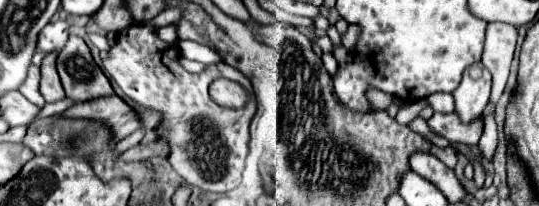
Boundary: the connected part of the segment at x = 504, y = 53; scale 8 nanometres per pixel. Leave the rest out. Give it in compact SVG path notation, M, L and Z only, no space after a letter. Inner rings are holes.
M490 22L486 28L486 44L482 54L482 64L492 72L494 84L492 84L490 101L496 105L504 92L510 62L516 46L516 26L504 24L504 22Z

